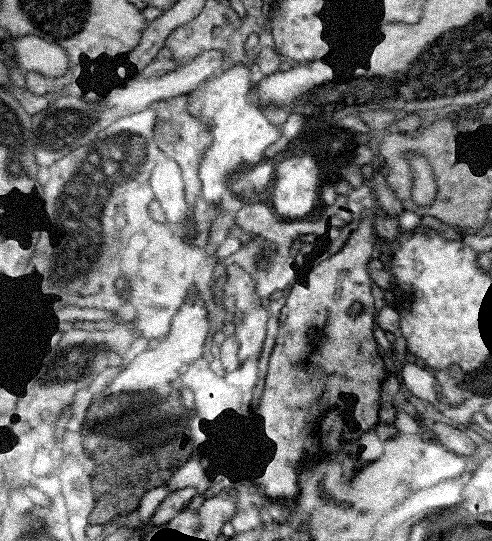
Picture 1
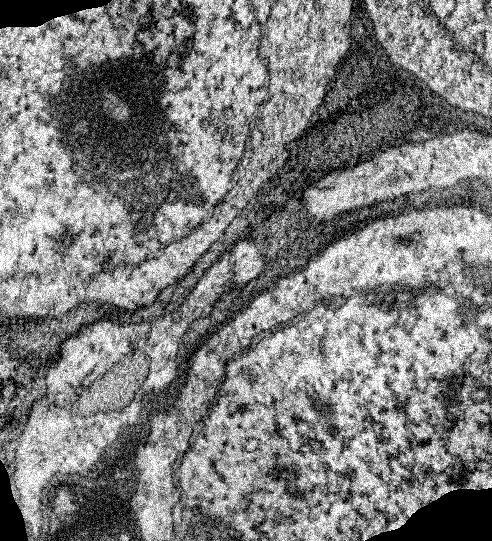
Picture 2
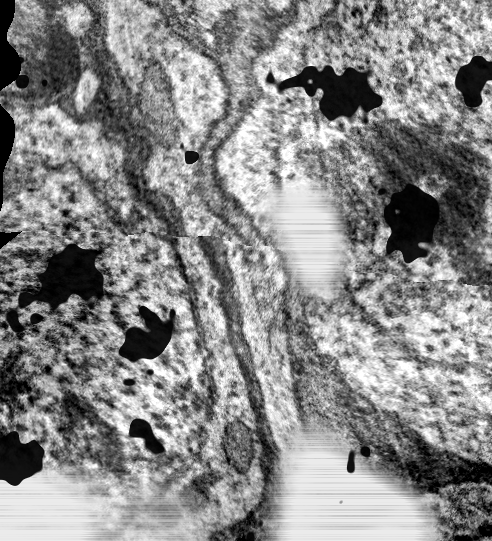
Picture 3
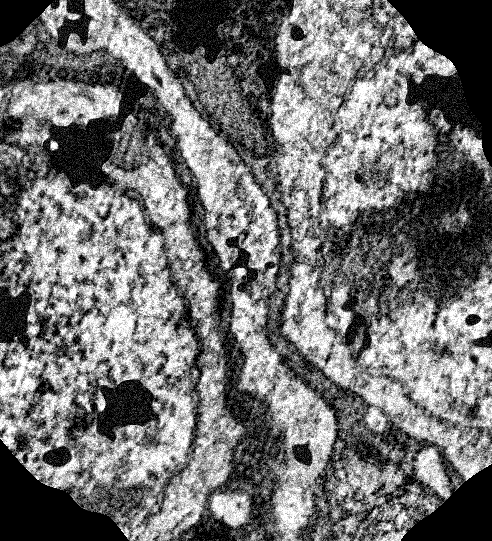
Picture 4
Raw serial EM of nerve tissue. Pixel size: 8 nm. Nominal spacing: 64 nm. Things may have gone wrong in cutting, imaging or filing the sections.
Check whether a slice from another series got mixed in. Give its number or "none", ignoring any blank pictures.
1

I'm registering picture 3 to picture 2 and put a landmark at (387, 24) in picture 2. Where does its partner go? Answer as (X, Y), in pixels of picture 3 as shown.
(444, 492)

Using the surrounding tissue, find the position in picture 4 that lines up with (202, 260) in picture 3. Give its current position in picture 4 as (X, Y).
(214, 316)

